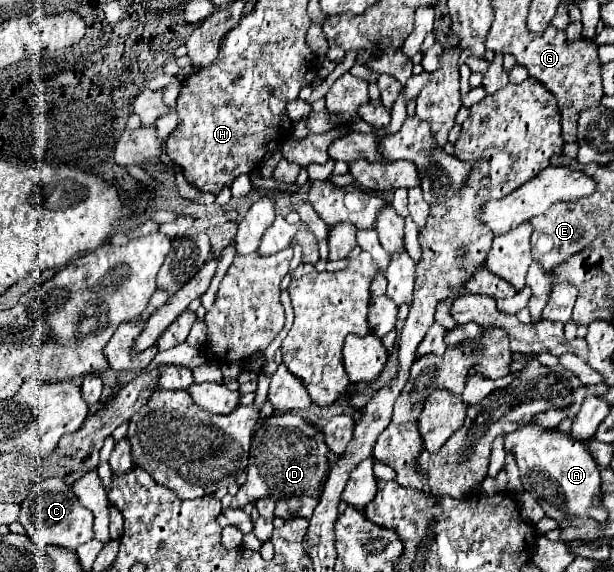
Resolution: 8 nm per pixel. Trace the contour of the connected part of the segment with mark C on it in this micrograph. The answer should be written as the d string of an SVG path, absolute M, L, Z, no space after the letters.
M50 477L36 483L32 487L32 493L28 495L28 499L24 499L20 507L22 509L18 515L18 523L26 527L28 537L38 545L58 545L58 547L74 551L78 545L94 537L92 513L80 505L76 495L72 495L72 485L64 483L62 479Z

